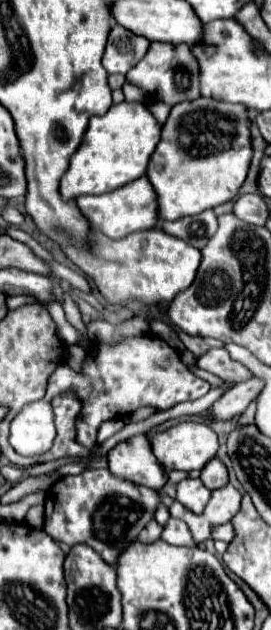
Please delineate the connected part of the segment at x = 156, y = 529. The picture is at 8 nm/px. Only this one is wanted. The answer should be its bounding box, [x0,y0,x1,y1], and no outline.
[140,519,162,543]

